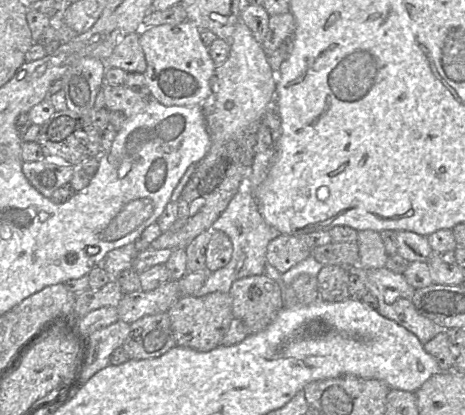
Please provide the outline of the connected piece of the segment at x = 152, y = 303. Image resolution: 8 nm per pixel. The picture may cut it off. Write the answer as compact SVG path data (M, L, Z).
M170 279L151 291L124 294L117 305L119 320L131 324L144 316L167 312L181 296L178 281Z

